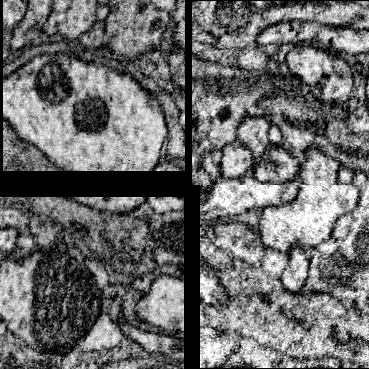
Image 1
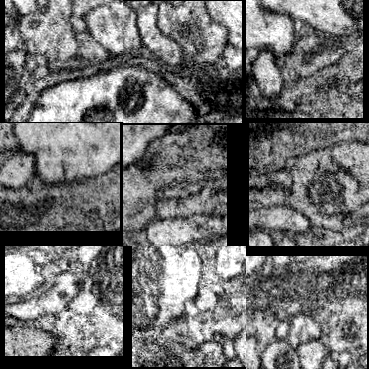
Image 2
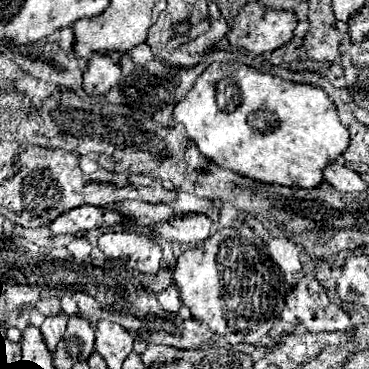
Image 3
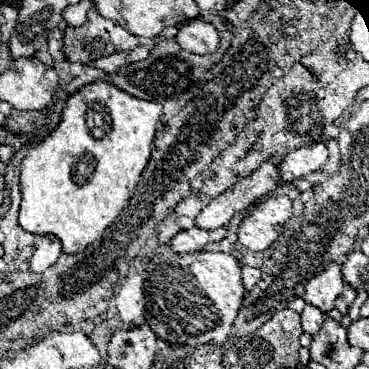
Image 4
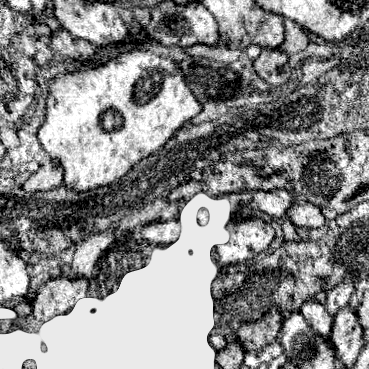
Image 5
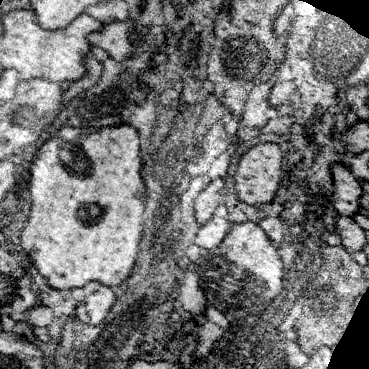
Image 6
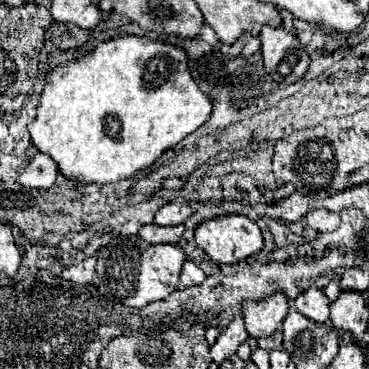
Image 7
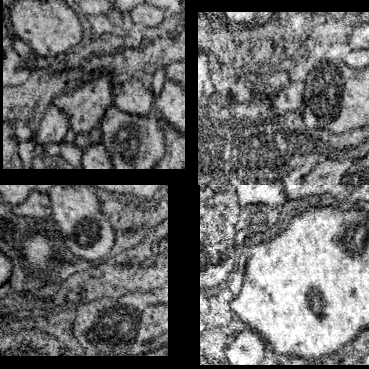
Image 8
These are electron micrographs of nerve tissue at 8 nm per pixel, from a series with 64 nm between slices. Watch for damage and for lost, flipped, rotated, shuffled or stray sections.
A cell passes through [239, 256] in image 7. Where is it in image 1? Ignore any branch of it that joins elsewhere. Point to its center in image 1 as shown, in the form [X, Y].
[328, 76]

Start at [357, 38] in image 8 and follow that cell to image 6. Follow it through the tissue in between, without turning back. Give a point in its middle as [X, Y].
[205, 205]

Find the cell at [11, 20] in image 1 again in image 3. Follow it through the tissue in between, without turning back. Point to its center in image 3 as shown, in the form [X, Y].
[181, 21]

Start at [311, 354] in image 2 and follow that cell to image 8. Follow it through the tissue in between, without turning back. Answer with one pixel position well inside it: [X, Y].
[133, 98]

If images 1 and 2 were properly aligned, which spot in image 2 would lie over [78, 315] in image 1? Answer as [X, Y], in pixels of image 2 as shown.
[111, 286]

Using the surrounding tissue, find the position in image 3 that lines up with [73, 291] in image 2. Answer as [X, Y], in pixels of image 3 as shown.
[303, 308]

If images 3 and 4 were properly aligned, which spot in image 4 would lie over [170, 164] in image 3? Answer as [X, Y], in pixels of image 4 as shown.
[188, 160]

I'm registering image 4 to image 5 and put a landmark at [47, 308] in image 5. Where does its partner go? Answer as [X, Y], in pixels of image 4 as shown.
[122, 366]

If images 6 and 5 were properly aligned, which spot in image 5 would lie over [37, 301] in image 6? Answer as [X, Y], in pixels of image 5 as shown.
[18, 125]

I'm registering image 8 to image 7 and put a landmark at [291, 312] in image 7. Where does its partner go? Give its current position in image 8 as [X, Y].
[110, 110]

